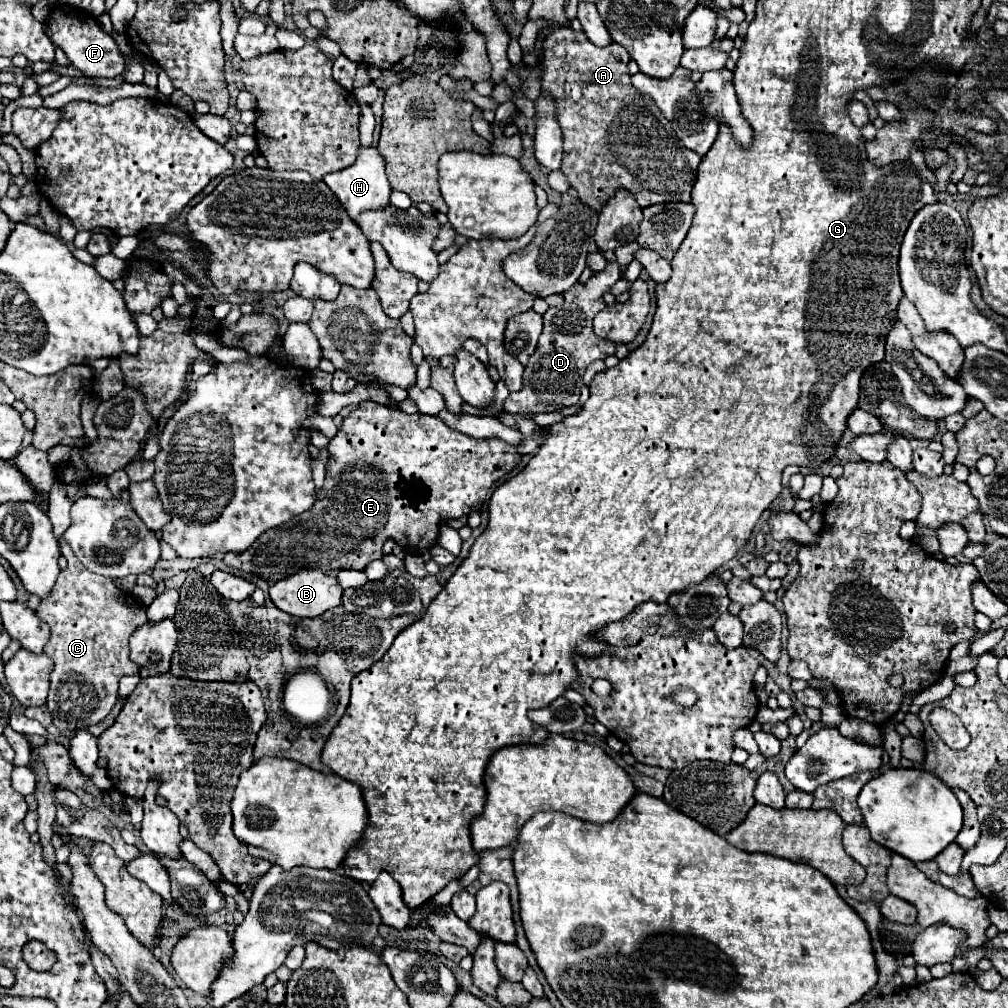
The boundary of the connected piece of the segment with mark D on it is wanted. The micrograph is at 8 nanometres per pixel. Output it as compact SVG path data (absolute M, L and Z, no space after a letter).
M608 263L604 271L592 275L584 285L576 283L570 291L564 293L564 303L558 307L550 307L544 313L544 331L540 335L536 351L530 355L528 365L524 367L524 385L518 393L510 393L504 401L504 411L512 415L538 415L560 411L562 407L570 407L578 403L582 375L586 367L596 359L606 359L608 355L616 353L616 345L608 343L594 335L592 321L596 313L600 313L606 303L602 295L610 291L610 287L620 279L620 265Z

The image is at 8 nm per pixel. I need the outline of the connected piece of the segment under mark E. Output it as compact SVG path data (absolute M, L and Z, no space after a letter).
M374 401L360 403L358 409L344 419L342 429L330 441L328 451L330 461L326 465L326 485L318 491L314 507L290 519L282 527L262 533L250 551L226 553L222 561L228 567L254 573L274 585L300 569L312 567L322 569L332 577L342 569L364 571L368 563L380 559L380 549L386 539L396 541L406 553L424 555L436 543L442 519L466 517L472 511L480 511L490 487L520 463L520 453L508 443L498 439L472 439L446 427L444 421L434 415L408 415L398 407L384 407Z

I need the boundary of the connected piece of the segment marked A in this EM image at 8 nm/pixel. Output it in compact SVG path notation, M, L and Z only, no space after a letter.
M572 27L552 31L544 45L542 87L548 89L556 99L558 123L564 133L564 175L578 191L580 201L594 211L600 211L620 187L628 189L640 207L666 201L690 201L690 191L702 157L682 145L670 123L662 117L654 99L644 97L634 89L628 73L628 51L618 43L596 47L586 39L584 31L574 31Z

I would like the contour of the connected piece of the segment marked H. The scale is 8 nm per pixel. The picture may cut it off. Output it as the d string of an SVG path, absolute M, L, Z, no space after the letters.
M372 145L370 147L360 147L358 157L350 167L346 167L342 171L336 171L336 173L330 173L322 181L334 191L334 195L340 199L340 203L346 207L346 211L352 219L354 219L354 215L360 215L366 209L386 207L388 197L392 193L392 187L390 187L390 183L386 179L386 173L384 173L384 159L378 153L378 149L372 147Z

